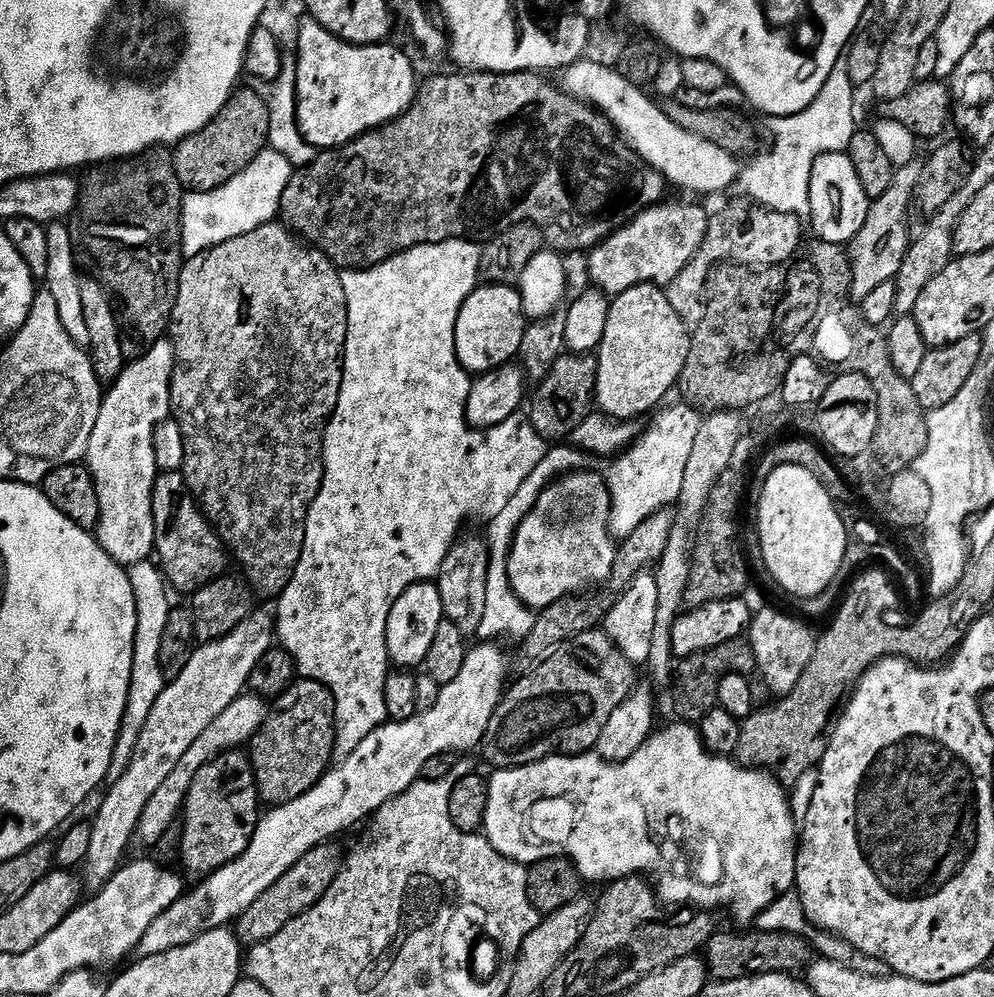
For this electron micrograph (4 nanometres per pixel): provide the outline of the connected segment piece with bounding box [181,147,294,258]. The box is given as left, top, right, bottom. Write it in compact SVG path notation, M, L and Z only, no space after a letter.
M267 147L225 185L210 192L189 192L184 198L181 214L181 238L185 257L202 256L230 238L250 234L258 226L273 223L280 215L282 194L290 182L294 167L282 154L272 147Z

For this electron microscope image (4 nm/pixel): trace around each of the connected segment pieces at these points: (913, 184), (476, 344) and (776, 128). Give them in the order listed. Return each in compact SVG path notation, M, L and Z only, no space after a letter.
M919 159L908 165L897 167L894 182L890 182L890 190L882 194L882 198L871 201L866 222L862 222L862 230L852 239L850 255L852 257L852 290L851 303L860 306L878 286L895 281L898 270L902 270L902 262L908 253L910 233L908 231L908 207L914 198L914 190L918 186L918 178L922 178L923 163Z
M507 284L477 287L466 298L456 323L456 350L461 366L469 374L483 374L513 363L520 355L525 327L522 298L515 287Z
M836 64L830 78L826 78L826 86L822 86L818 98L814 98L806 110L767 121L773 136L772 149L768 153L765 151L757 164L745 163L741 167L738 188L753 196L760 203L757 205L767 211L803 217L810 206L810 170L814 170L814 162L818 162L822 154L847 152L858 131L855 95L857 93L850 82L846 64Z

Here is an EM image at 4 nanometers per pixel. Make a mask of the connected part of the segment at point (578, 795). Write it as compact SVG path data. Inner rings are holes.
M675 722L669 728L664 728L661 730L653 731L652 735L648 737L648 741L640 747L640 749L628 760L621 760L619 762L609 762L603 760L598 754L581 754L579 756L551 756L548 759L544 759L537 764L528 764L526 767L518 768L508 768L508 769L497 769L491 774L492 778L487 781L489 790L489 805L486 806L486 814L484 820L484 827L482 829L483 835L488 837L491 845L494 846L496 850L503 856L507 856L508 859L516 861L517 864L523 864L525 866L531 866L536 864L540 860L549 860L555 856L562 856L566 860L572 861L572 865L579 870L581 877L585 881L588 880L604 880L603 882L611 882L614 880L622 880L627 876L644 876L647 874L650 877L651 883L656 889L656 895L660 897L661 901L665 905L676 904L672 906L691 906L696 910L716 910L716 907L728 908L728 912L737 920L737 925L748 926L755 921L757 916L762 915L774 901L779 898L779 896L789 895L795 889L796 886L796 853L798 851L798 820L792 817L792 808L788 805L788 796L786 793L785 785L781 784L779 780L776 779L773 773L767 770L761 770L759 768L746 768L743 764L737 762L735 759L726 756L713 756L709 752L707 746L704 744L704 740L700 736L699 731L691 723L688 722ZM692 852L704 852L700 856L700 872L694 872L692 870ZM720 860L720 880L716 876L707 878L712 871L716 868L716 863Z

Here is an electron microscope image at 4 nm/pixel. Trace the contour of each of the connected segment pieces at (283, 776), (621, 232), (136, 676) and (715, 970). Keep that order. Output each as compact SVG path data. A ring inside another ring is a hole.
M307 678L301 679L294 688L294 693L296 696L294 702L289 706L288 710L282 711L280 714L275 713L271 715L267 723L265 723L262 731L259 736L255 739L252 748L253 752L250 752L250 759L252 762L252 768L255 770L256 776L256 786L259 790L261 801L270 808L281 807L288 805L290 802L300 798L302 794L308 793L309 790L317 784L318 781L325 775L331 764L333 763L335 757L335 748L336 748L336 699L333 696L333 692L330 691L324 684L318 683L316 680L310 680Z
M661 202L646 209L587 253L588 276L605 296L621 296L639 284L667 286L698 254L706 238L709 213L704 213L696 204L668 203Z
M155 563L133 564L127 569L127 573L136 599L138 630L136 631L134 666L130 680L130 694L126 702L126 714L122 720L112 759L112 772L116 774L128 769L128 763L132 761L136 753L138 740L142 738L142 732L146 730L146 722L150 719L150 712L154 710L154 704L158 702L158 698L164 690L166 679L159 655L162 652L164 635L168 633L168 619L174 609L174 604L168 601L169 585L164 579L163 571Z
M755 930L736 931L740 932L717 931L716 935L710 938L710 942L706 946L706 963L713 981L737 980L738 978L746 978L747 976L778 974L779 972L796 974L799 973L799 968L800 971L807 969L808 965L814 959L812 947L802 938L798 938L794 934L786 934L785 932L757 932Z

